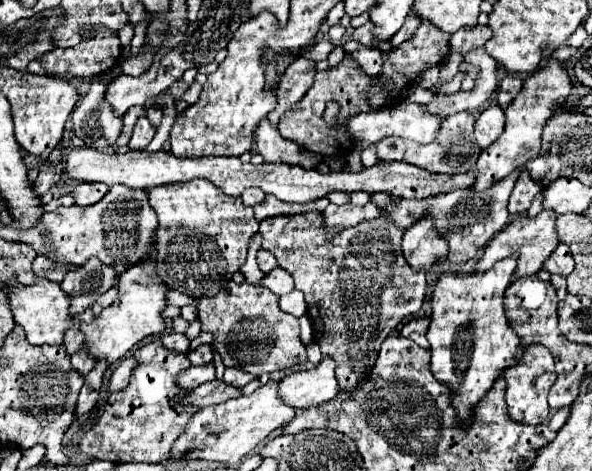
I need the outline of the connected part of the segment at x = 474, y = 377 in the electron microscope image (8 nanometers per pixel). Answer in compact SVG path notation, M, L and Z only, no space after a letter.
M518 258L496 262L484 274L444 274L432 294L432 322L428 342L432 350L432 372L450 390L450 402L460 426L468 426L472 410L492 390L506 368L520 362L524 346L504 314L504 292L510 284Z

